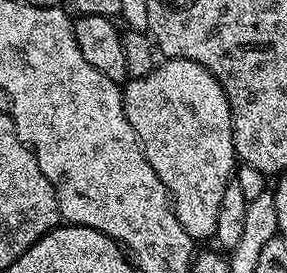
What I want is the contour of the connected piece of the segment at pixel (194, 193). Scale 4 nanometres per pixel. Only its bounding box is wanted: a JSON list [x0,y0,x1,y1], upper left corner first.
[121,57,237,242]

